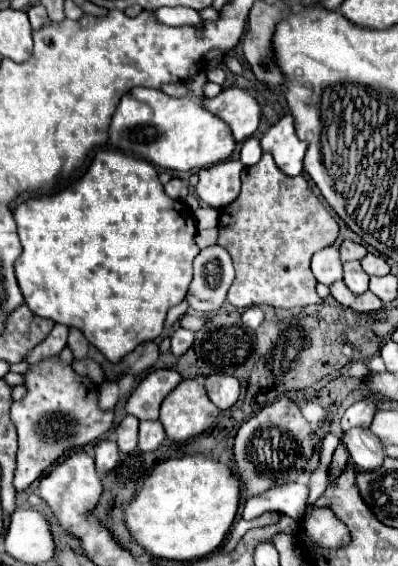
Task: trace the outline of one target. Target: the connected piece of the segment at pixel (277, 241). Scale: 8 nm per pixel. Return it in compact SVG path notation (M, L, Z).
M264 154L258 164L242 168L242 190L240 196L228 206L218 210L218 246L226 248L234 260L236 278L228 290L228 302L236 308L250 306L276 306L276 308L298 308L320 304L322 298L316 294L316 278L310 270L310 258L314 252L330 246L334 242L334 232L338 238L338 224L330 216L330 212L320 204L320 200L312 194L306 178L286 176L274 162L272 154Z

